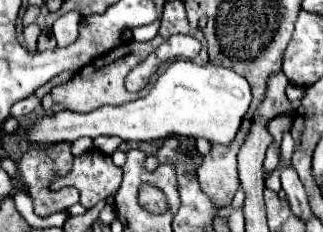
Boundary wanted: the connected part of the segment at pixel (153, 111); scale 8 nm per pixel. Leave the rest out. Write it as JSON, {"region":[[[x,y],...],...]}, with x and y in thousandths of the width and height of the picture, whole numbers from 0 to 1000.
{"region":[[[533,263],[520,297],[489,332],[471,392],[421,435],[402,435],[378,461],[310,461],[285,487],[223,487],[192,478],[164,496],[155,401],[130,431],[146,483],[142,504],[111,522],[93,556],[93,599],[118,616],[223,616],[248,591],[303,591],[303,582],[359,582],[384,608],[489,608],[514,591],[632,591],[706,625],[774,453],[774,366],[762,341],[718,297],[663,289],[656,272],[607,280],[594,263]]]}

